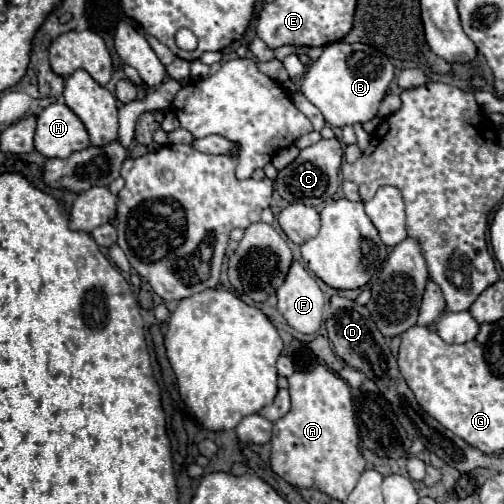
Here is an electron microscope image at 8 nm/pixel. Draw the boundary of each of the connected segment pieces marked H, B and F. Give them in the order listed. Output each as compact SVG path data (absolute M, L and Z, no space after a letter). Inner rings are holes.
M50 104L38 114L34 146L46 158L68 158L68 154L88 148L90 138L88 138L88 130L84 128L82 120L66 104Z
M328 44L322 56L302 76L300 92L324 114L330 126L354 126L372 120L378 114L378 106L394 78L394 66L386 54L376 52L366 44Z
M292 262L282 286L276 290L276 298L280 314L294 330L314 334L322 326L326 298L300 262Z

